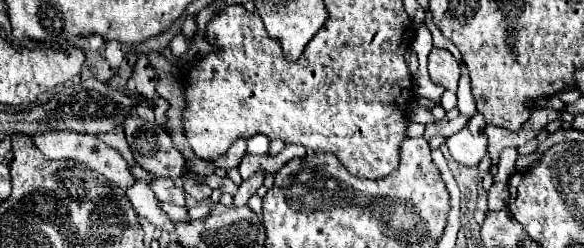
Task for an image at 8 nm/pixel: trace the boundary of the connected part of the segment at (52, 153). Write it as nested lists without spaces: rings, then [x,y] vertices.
[[[50,131],[50,133],[36,133],[34,135],[34,143],[38,145],[38,149],[48,157],[48,159],[74,159],[84,163],[86,167],[102,173],[108,181],[112,181],[114,185],[126,189],[128,185],[132,185],[134,177],[128,169],[128,163],[124,161],[124,157],[112,149],[110,145],[106,145],[104,141],[100,141],[96,135],[88,135],[88,133],[70,133],[70,131]]]

